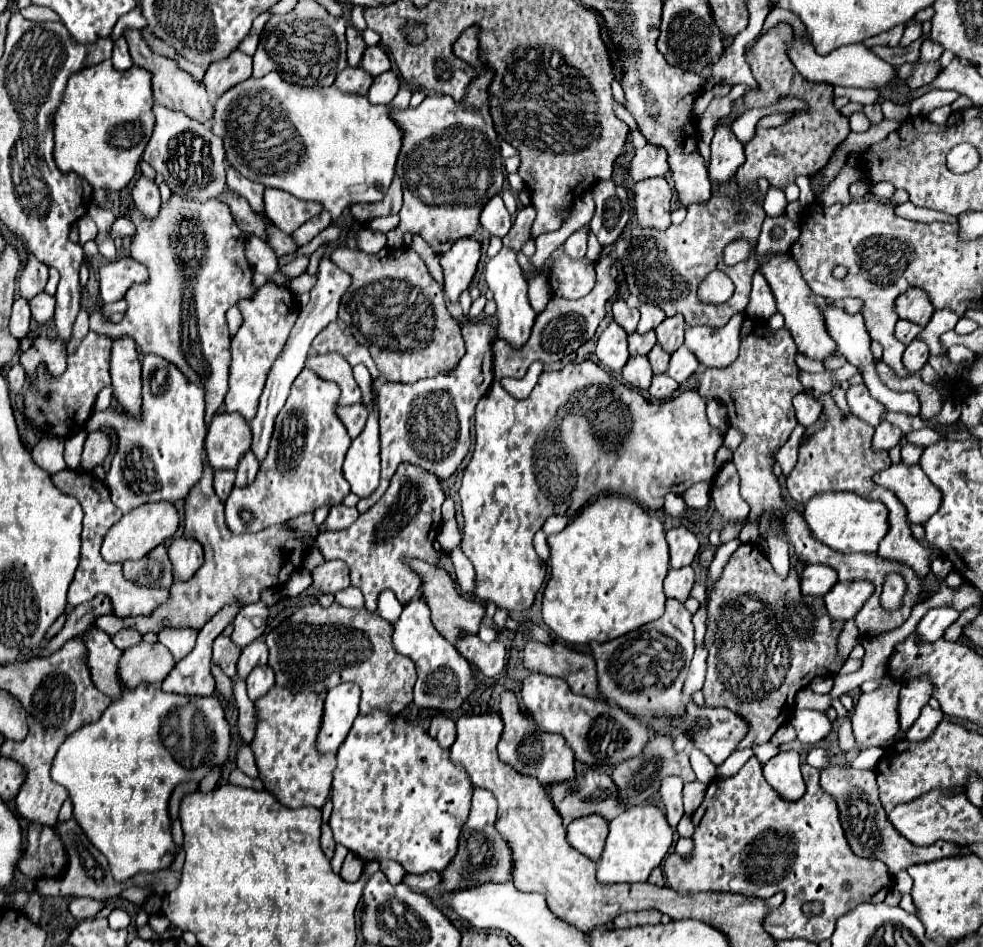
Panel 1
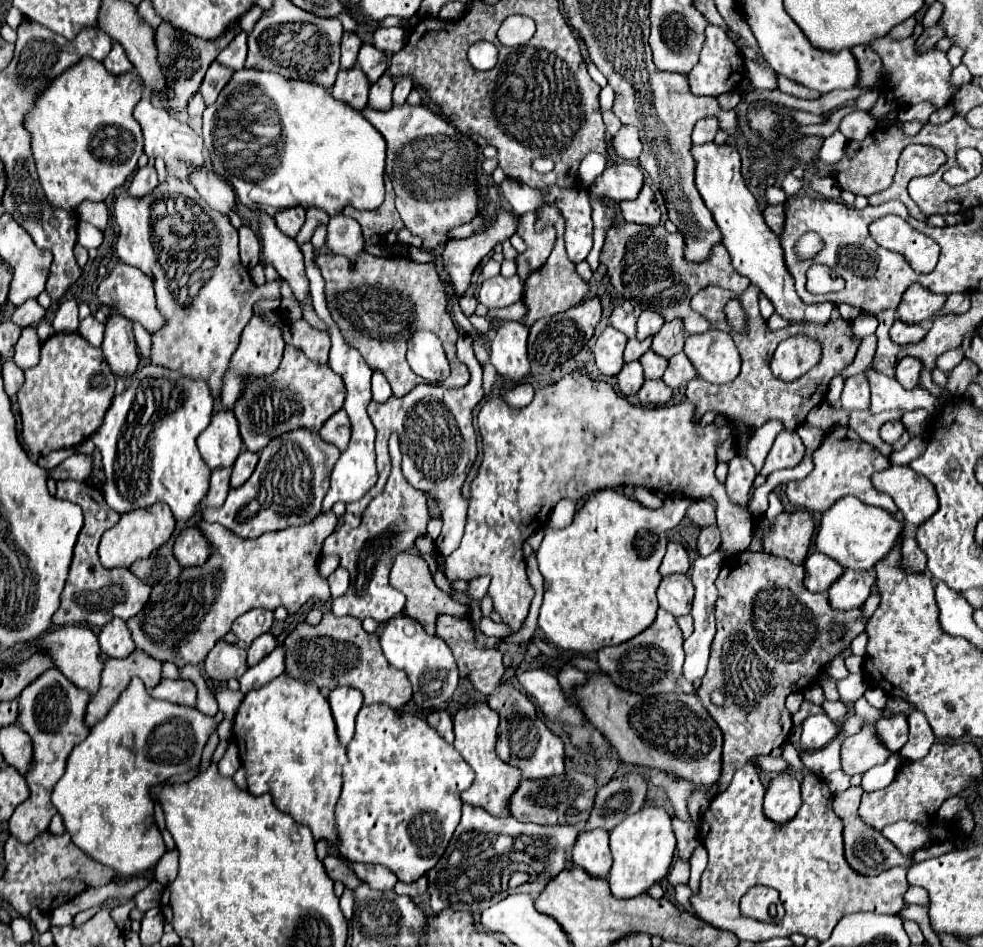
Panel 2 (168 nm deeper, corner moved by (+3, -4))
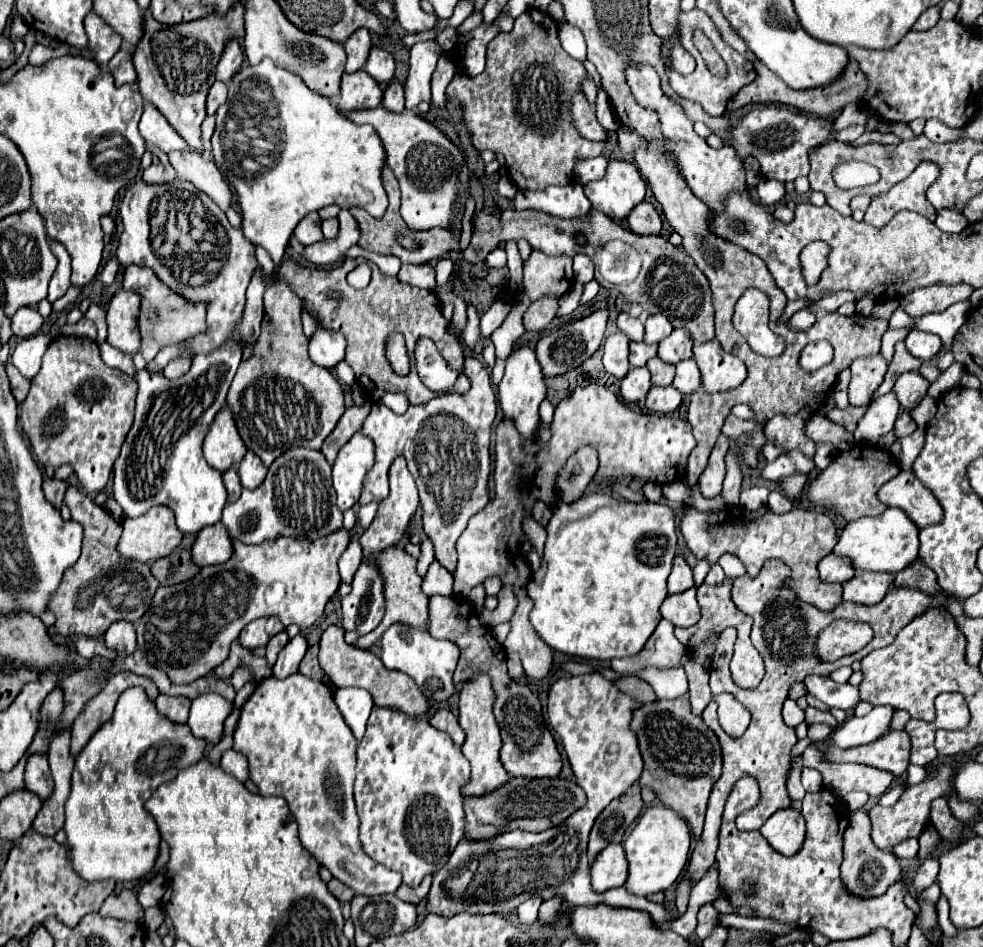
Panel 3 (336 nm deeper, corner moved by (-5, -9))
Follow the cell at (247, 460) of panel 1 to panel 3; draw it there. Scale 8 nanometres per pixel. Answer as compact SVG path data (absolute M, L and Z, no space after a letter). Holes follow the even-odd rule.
M246 452L246 456L242 458L240 466L238 466L238 474L240 474L240 482L244 488L256 488L262 484L264 476L266 476L266 466L260 462L260 458L254 452Z

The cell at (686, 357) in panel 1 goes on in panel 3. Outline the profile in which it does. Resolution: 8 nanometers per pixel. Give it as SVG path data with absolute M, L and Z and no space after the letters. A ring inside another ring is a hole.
M692 358L676 364L676 376L674 376L674 382L672 382L672 386L676 390L680 390L682 394L692 394L694 390L700 388L700 384L702 384L700 372L698 372L698 366Z

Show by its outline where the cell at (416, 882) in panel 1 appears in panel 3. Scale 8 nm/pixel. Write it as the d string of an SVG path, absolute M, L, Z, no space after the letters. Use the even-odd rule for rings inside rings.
M432 876L424 878L424 882L420 882L420 886L418 886L418 888L408 888L408 886L404 886L404 884L402 884L402 886L396 890L396 896L398 896L400 900L404 900L404 902L420 904L420 902L426 898L428 890L430 890L430 882L432 882Z

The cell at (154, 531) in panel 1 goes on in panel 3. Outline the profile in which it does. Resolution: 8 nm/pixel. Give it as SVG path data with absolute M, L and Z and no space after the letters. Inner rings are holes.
M154 506L138 518L124 520L124 532L118 552L124 558L154 562L172 554L180 540L182 532L176 528L172 510L168 510L168 506Z

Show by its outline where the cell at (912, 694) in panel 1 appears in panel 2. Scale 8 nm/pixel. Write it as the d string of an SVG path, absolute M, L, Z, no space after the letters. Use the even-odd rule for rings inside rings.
M902 713L884 717L876 723L876 733L892 753L898 753L904 741L908 741L908 717Z

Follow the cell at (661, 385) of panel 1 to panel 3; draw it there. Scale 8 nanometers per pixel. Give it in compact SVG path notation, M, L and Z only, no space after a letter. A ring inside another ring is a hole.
M652 386L648 396L646 396L646 408L656 414L672 414L682 402L682 394L674 388L656 388Z

